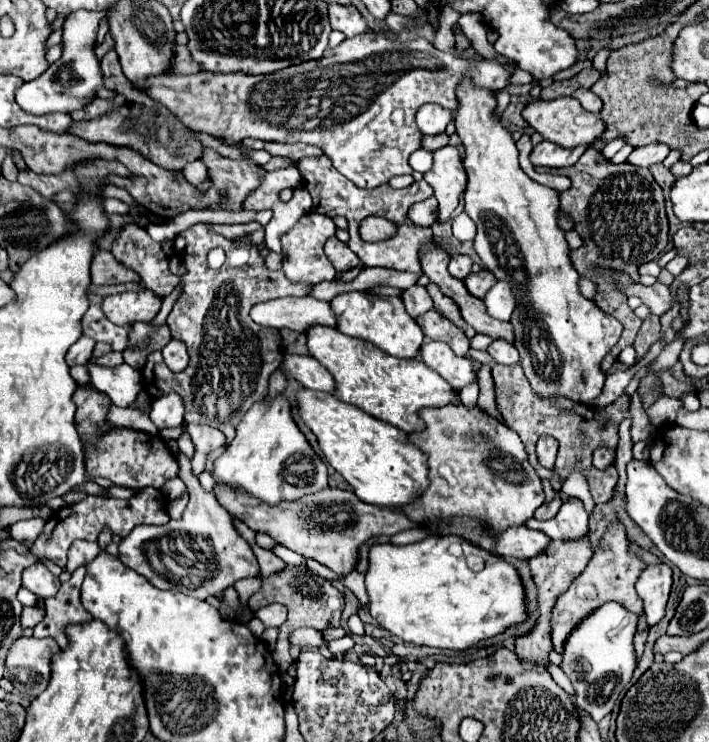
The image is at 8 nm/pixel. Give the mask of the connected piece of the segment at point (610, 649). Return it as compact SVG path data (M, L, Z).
M606 603L584 619L574 633L566 639L562 653L562 671L570 677L576 689L576 705L584 709L594 721L604 719L612 709L614 701L632 679L636 667L634 655L634 633L638 617L618 603Z

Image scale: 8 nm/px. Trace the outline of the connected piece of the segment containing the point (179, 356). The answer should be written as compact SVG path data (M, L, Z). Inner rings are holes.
M172 339L172 341L162 349L162 357L164 357L166 365L168 365L172 371L176 371L176 373L184 371L186 365L188 365L186 345L184 345L182 341L178 341L178 339Z

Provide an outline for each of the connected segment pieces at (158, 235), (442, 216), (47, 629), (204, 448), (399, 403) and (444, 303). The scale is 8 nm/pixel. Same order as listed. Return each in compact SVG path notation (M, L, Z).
M190 209L190 211L184 211L176 217L172 217L168 223L164 225L154 225L152 223L146 227L146 231L150 233L150 237L154 241L166 241L166 239L174 239L178 233L186 231L188 227L196 225L196 223L212 223L216 221L216 213L210 211L210 209Z
M442 147L434 151L434 167L424 173L424 179L434 187L438 199L438 219L448 221L450 213L458 207L458 197L466 189L466 171L456 147Z
M84 567L76 569L72 573L72 579L68 583L62 583L58 595L46 599L46 617L34 627L34 637L52 637L64 649L68 645L64 627L70 623L86 623L92 619L80 603L80 585L84 581L84 573Z
M186 425L190 437L192 437L192 443L194 443L194 457L191 461L192 470L196 477L204 471L204 463L206 463L206 457L210 451L222 447L226 443L226 437L222 431L218 431L216 427L208 427L208 425Z
M312 327L306 331L308 335L308 349L310 355L314 359L318 359L336 379L336 397L344 403L356 405L358 409L366 411L368 415L374 415L380 421L386 421L406 433L414 433L414 431L422 431L424 429L424 421L418 417L418 411L424 407L444 407L444 405L458 405L460 397L458 391L444 379L440 377L436 371L432 371L426 363L422 363L420 359L398 359L398 357L390 357L388 353L382 353L382 349L370 345L368 341L362 339L352 339L346 337L344 333L340 333L338 329L332 327Z
M430 283L428 287L428 293L430 293L430 297L432 297L432 301L434 301L434 307L444 315L444 317L448 317L450 321L454 321L468 337L474 337L476 335L476 331L462 319L462 315L460 315L460 309L458 309L458 305L450 299L450 297L446 297L440 289L438 289L438 285L434 285L434 283Z

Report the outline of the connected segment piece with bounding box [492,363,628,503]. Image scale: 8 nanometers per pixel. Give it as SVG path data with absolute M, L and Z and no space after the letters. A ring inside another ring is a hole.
M494 365L492 377L496 385L496 397L498 397L498 409L504 417L504 423L514 429L520 439L526 445L526 451L530 455L530 465L536 469L540 479L550 479L552 471L544 469L538 463L536 455L536 443L540 435L552 435L560 443L560 453L556 459L556 471L566 479L570 471L582 471L590 483L590 493L594 497L594 503L608 503L614 497L614 487L618 483L618 471L614 465L610 465L606 471L598 471L592 467L592 451L598 445L606 445L610 449L616 449L618 443L618 425L624 419L624 411L628 409L628 397L622 395L616 399L616 403L608 405L606 409L586 407L586 405L574 405L572 401L566 401L564 397L556 397L554 401L544 401L534 393L530 387L530 381L526 379L522 365ZM604 421L610 421L608 427L604 427ZM582 465L582 467L580 467Z

